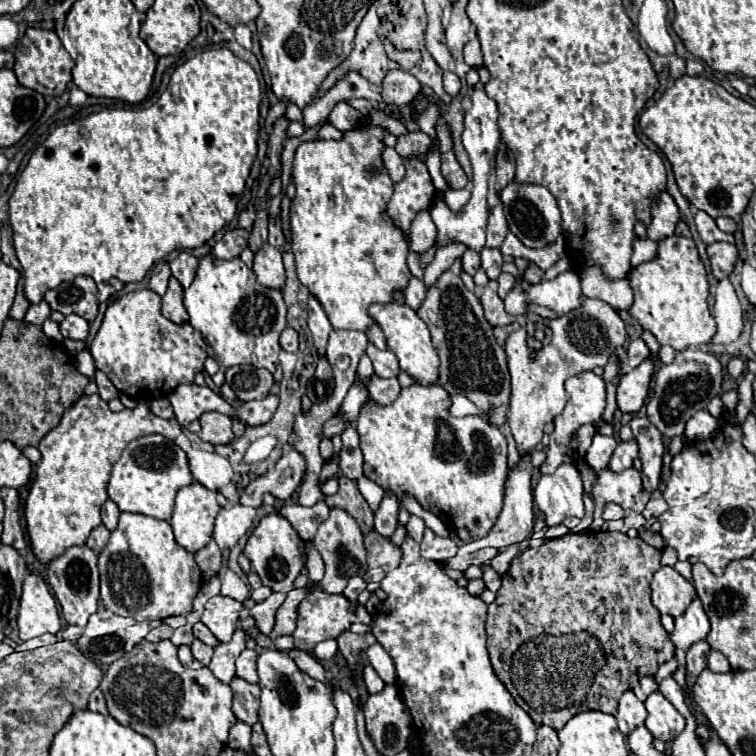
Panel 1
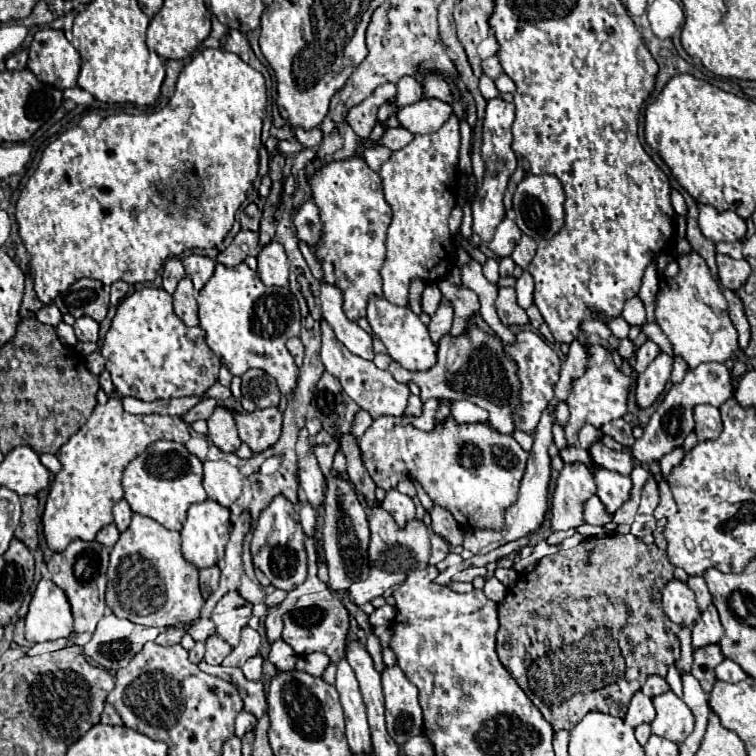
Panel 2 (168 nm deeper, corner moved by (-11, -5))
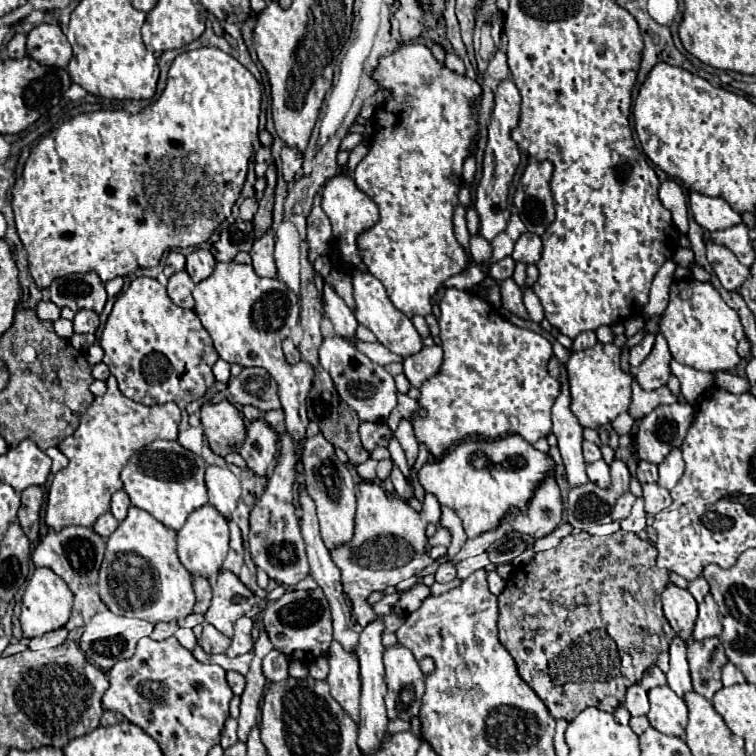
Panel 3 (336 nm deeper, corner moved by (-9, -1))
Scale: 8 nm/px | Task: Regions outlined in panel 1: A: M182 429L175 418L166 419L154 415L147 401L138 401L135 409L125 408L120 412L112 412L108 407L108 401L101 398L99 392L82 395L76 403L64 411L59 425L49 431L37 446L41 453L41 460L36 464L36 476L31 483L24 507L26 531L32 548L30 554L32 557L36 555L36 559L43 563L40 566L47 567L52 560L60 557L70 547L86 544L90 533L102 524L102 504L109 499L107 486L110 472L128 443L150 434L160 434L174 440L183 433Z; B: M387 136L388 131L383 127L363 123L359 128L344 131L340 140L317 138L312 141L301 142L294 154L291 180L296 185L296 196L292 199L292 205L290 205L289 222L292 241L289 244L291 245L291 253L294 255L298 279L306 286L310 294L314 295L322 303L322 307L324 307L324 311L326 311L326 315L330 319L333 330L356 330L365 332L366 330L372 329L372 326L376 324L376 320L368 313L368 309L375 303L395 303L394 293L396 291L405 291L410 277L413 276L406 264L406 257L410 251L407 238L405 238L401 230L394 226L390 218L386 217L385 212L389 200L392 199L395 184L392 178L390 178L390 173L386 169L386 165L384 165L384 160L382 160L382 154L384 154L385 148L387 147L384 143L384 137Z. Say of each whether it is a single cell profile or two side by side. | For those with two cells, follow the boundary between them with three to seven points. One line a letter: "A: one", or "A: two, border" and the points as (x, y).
A: one
B: one

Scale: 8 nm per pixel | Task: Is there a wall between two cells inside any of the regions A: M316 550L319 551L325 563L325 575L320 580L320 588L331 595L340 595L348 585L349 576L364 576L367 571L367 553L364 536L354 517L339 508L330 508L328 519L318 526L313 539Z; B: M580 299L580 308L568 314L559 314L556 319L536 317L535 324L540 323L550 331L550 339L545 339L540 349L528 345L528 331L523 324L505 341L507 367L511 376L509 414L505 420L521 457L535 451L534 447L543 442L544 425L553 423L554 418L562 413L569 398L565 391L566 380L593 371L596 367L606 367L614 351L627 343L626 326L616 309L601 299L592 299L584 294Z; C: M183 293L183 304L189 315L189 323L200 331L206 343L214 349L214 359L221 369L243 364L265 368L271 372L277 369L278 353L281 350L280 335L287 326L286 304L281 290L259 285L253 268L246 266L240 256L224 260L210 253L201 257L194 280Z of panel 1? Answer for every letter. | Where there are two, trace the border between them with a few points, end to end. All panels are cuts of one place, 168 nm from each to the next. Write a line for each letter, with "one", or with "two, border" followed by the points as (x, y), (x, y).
A: one
B: one
C: one

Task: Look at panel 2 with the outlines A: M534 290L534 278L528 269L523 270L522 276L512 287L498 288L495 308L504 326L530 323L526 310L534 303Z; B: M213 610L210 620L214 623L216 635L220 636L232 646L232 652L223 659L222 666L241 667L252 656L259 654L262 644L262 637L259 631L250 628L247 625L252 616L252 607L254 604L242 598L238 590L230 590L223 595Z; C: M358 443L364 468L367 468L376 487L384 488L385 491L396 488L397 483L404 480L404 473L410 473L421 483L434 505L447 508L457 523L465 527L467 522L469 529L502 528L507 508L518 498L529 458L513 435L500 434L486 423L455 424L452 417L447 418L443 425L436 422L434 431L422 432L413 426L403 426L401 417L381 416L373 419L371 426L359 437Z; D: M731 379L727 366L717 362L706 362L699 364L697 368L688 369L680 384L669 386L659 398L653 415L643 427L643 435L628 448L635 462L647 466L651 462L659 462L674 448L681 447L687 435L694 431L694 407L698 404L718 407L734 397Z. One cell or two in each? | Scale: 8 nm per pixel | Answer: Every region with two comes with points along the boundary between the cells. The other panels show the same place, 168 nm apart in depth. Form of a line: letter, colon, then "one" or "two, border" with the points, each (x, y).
A: two, border (513, 286), (516, 302), (525, 311)
B: two, border (246, 625), (240, 630), (239, 640), (232, 647)
C: one
D: one

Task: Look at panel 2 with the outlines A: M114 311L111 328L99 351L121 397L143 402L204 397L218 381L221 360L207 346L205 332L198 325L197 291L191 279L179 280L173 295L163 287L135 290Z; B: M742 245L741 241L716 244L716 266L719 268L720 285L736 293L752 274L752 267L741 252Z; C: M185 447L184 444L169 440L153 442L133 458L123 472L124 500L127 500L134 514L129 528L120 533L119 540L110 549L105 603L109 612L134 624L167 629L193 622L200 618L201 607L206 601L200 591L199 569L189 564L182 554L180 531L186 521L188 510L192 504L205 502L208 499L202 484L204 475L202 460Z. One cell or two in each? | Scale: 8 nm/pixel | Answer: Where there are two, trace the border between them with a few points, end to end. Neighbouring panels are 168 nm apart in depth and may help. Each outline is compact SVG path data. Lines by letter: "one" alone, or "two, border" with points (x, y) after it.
A: two, border (172, 295), (173, 311), (187, 325), (198, 325)
B: two, border (716, 253), (724, 253), (735, 259), (743, 259)
C: two, border (134, 514), (140, 513), (146, 517), (152, 517), (165, 527), (179, 532)

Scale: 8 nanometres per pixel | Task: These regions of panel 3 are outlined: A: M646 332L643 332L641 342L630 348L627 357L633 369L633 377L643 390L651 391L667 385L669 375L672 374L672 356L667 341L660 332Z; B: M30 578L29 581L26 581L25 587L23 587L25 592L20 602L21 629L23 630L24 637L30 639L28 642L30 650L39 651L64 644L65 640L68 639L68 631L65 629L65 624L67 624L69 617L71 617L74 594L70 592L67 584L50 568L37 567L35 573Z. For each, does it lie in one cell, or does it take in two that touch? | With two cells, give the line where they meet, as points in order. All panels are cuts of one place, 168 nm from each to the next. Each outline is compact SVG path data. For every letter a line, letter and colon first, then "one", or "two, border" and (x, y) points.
A: two, border (656, 332), (654, 343), (649, 353), (633, 370)
B: two, border (64, 627), (58, 627), (29, 638)

